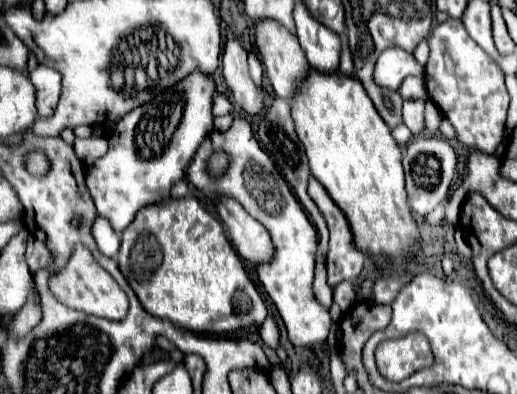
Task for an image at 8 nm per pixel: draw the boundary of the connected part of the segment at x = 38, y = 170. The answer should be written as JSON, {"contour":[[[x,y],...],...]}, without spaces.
{"contour":[[[31,154],[27,166],[29,166],[29,170],[31,170],[33,174],[43,174],[43,172],[47,170],[47,160],[45,160],[43,154]]]}

